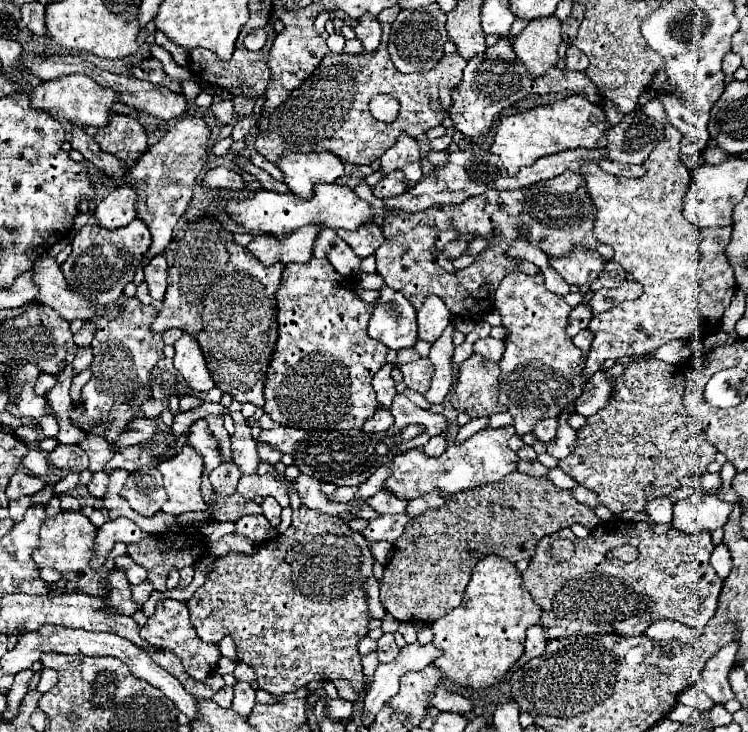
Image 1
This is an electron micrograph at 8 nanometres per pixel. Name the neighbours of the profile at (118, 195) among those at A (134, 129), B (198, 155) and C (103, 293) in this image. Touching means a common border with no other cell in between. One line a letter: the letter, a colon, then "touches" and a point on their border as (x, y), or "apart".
A: apart
B: touches (136, 198)
C: touches (118, 227)

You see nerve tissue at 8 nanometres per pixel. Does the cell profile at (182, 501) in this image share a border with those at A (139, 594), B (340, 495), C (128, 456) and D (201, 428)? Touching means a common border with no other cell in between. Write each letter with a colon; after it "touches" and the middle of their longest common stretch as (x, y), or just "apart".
A: apart
B: apart
C: touches (165, 460)
D: touches (199, 455)

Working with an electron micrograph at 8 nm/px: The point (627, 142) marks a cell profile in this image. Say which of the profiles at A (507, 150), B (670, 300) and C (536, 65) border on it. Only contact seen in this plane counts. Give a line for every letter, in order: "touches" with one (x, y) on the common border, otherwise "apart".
A: touches (604, 137)
B: touches (655, 146)
C: apart

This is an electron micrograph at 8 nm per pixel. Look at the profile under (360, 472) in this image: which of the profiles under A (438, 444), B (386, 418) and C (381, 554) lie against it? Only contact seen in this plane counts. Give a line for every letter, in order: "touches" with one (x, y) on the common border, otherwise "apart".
A: touches (431, 437)
B: touches (386, 429)
C: apart

